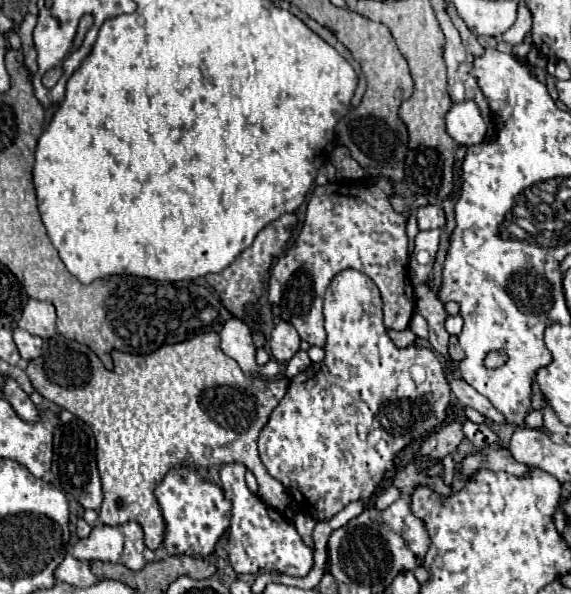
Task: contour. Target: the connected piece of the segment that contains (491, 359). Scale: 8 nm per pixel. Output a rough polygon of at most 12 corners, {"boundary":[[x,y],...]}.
{"boundary":[[494,351],[486,356],[487,368],[502,366],[508,357],[504,351]]}

